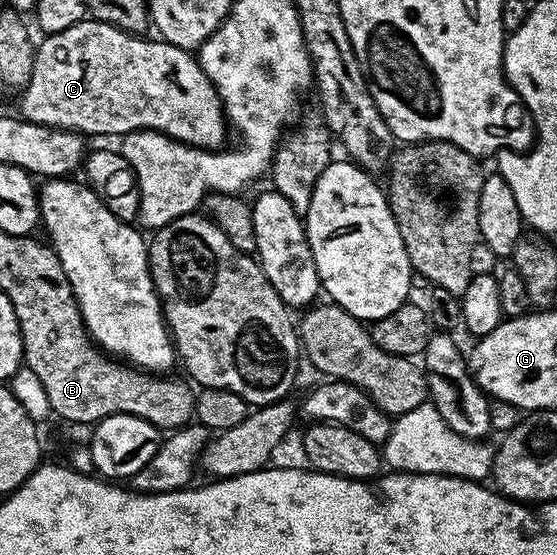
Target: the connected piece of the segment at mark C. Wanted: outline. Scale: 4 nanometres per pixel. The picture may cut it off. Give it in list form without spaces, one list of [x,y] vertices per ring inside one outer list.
[[[90,17],[83,18],[77,25],[69,25],[56,35],[48,35],[35,48],[35,60],[33,61],[33,77],[21,89],[23,95],[19,99],[18,114],[42,127],[55,127],[58,131],[74,131],[84,137],[90,135],[116,135],[122,137],[134,131],[159,131],[163,135],[168,135],[171,139],[176,139],[178,143],[188,143],[190,147],[202,147],[204,149],[215,149],[220,146],[223,134],[229,131],[228,124],[225,122],[223,114],[223,103],[219,99],[219,94],[214,85],[205,77],[201,69],[198,58],[192,52],[181,49],[172,43],[163,42],[162,38],[143,39],[142,34],[123,31],[120,27],[114,27],[108,23],[102,23],[100,19]]]

